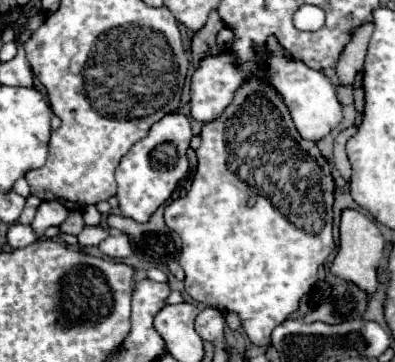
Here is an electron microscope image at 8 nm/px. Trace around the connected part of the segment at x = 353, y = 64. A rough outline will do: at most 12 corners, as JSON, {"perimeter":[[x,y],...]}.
{"perimeter":[[372,23],[358,27],[336,65],[340,85],[354,85],[368,53]]}

